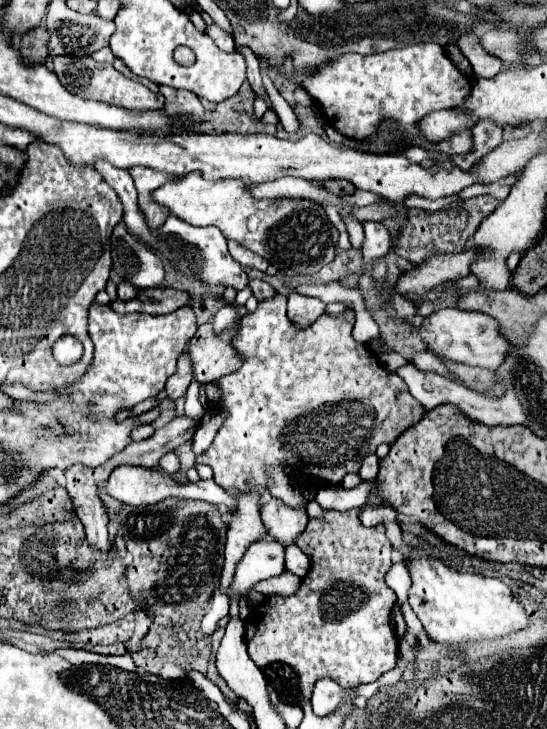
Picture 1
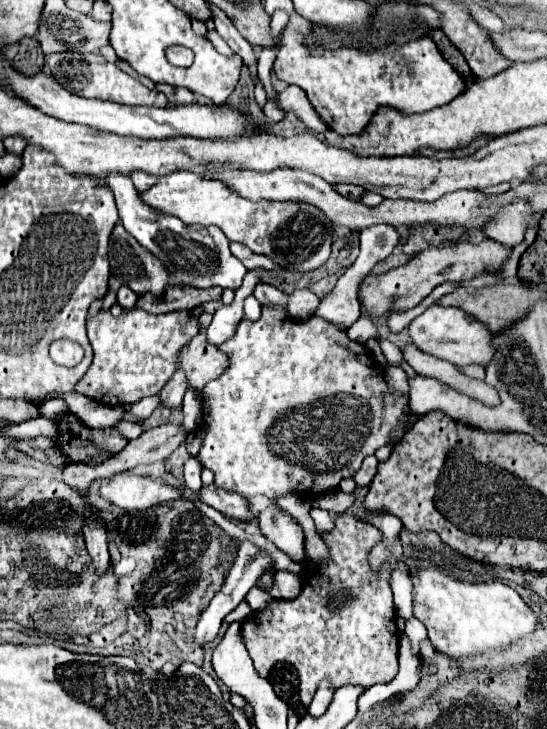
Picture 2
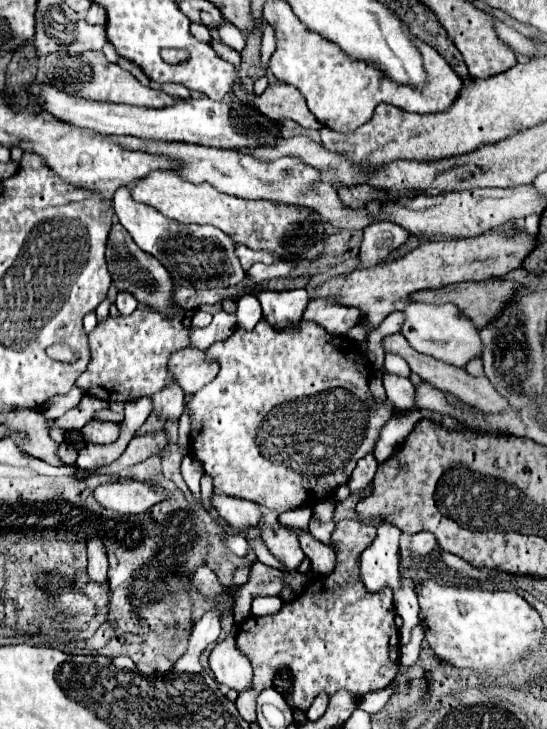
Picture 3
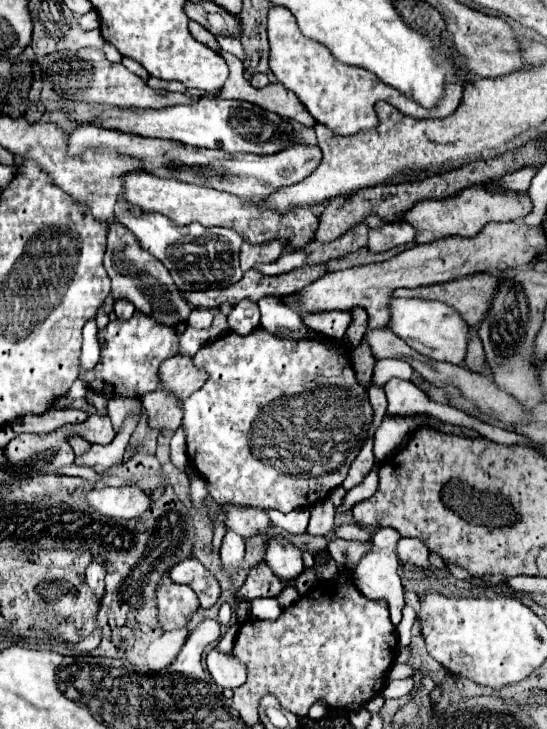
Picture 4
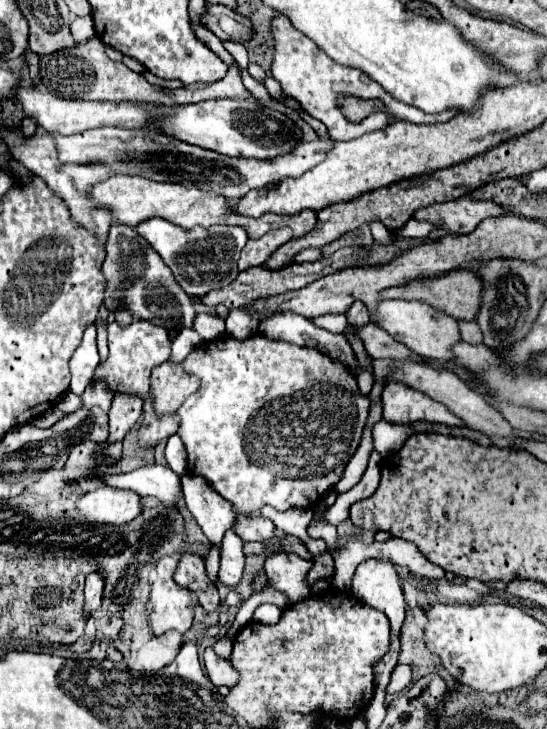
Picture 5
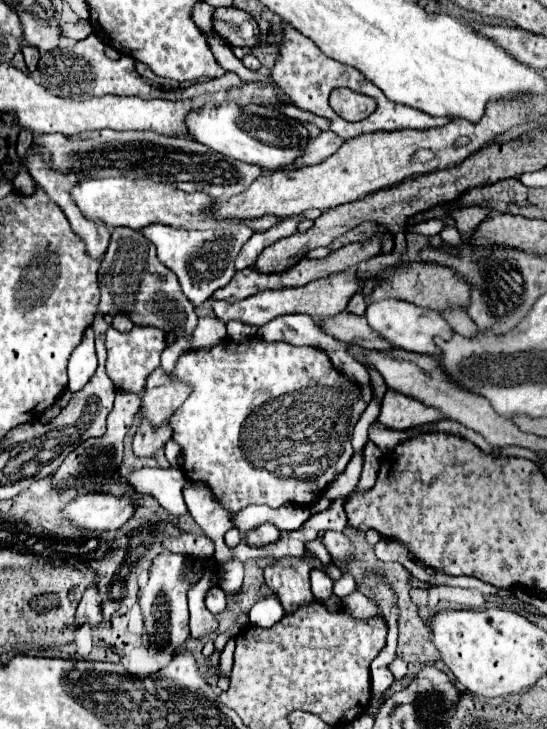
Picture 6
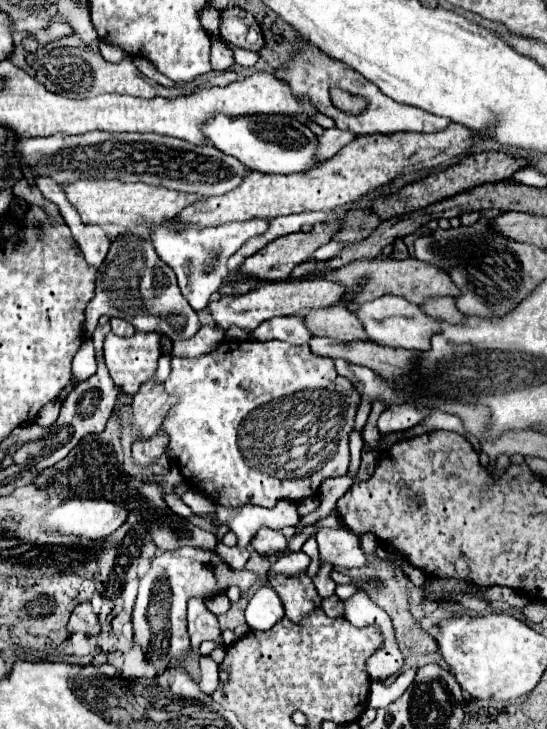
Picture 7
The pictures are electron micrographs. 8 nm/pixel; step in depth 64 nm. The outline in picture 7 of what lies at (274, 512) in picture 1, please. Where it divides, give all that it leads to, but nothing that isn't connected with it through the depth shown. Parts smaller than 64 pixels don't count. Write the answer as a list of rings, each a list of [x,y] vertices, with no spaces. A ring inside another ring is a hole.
[[[306,574],[294,578],[274,576],[270,580],[270,586],[280,596],[286,610],[286,618],[292,620],[294,624],[300,624],[304,616],[308,616],[308,612],[322,606],[322,598]]]

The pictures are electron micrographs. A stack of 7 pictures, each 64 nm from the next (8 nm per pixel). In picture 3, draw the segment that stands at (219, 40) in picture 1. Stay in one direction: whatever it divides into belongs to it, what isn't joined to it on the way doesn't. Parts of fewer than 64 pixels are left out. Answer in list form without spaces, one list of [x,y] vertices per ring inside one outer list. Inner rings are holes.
[[[212,40],[212,48],[216,50],[218,56],[232,64],[236,70],[240,70],[240,54],[238,54],[236,50],[232,50],[232,48],[228,48],[226,44],[220,44],[220,42],[216,42],[216,40]]]

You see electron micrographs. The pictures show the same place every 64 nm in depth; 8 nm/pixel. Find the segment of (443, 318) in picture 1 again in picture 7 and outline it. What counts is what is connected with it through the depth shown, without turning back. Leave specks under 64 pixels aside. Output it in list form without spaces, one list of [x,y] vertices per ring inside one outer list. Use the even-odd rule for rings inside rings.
[[[380,296],[376,300],[360,304],[360,308],[354,312],[356,318],[362,322],[366,336],[382,346],[394,346],[394,348],[406,348],[406,350],[428,350],[430,348],[430,336],[438,332],[438,324],[426,316],[416,304],[400,298],[400,296]]]

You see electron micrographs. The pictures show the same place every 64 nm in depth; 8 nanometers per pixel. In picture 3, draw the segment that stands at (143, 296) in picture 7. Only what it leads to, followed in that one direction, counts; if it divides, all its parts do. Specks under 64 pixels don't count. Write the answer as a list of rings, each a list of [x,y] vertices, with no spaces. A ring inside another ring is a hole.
[[[114,220],[110,236],[108,236],[108,248],[106,248],[106,264],[108,264],[108,272],[114,278],[114,284],[118,288],[118,292],[130,292],[138,304],[156,310],[164,316],[174,316],[180,312],[180,308],[176,308],[176,304],[172,304],[172,278],[168,276],[168,270],[154,258],[148,256],[146,252],[140,252],[140,248],[136,248],[132,236],[128,236],[128,232],[124,232],[124,228],[120,228],[120,222]]]

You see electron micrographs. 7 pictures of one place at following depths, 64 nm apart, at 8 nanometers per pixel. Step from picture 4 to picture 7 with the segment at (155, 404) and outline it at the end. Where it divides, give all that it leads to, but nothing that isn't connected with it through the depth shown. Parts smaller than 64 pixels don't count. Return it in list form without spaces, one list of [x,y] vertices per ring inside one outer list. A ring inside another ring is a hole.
[[[158,432],[150,440],[136,440],[132,444],[134,464],[148,466],[148,464],[156,462],[166,452],[166,446],[168,446],[168,436],[164,436],[164,432]]]

